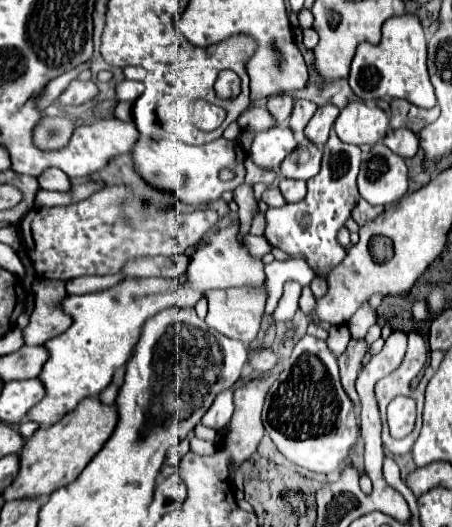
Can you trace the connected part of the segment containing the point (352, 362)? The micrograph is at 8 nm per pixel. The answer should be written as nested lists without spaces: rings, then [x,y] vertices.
[[[351,339],[347,349],[341,353],[339,357],[339,369],[341,369],[341,383],[347,391],[347,395],[355,401],[355,407],[359,407],[357,403],[357,391],[355,391],[355,379],[359,375],[361,369],[361,359],[367,351],[367,343],[365,339]]]

